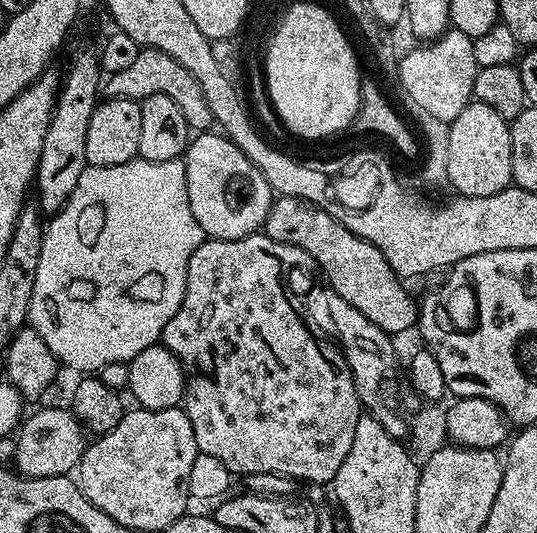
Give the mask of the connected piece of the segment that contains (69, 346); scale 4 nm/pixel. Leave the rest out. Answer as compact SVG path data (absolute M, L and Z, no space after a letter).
M136 157L124 164L112 164L111 166L87 166L80 175L80 184L68 196L68 200L62 205L61 210L53 215L45 223L42 231L42 247L40 248L40 264L36 267L36 284L32 284L31 315L38 314L36 329L48 344L48 348L58 359L63 367L71 366L78 372L97 372L104 368L104 364L116 364L117 362L130 363L136 355L144 352L144 348L159 345L164 328L172 316L180 308L186 291L186 273L188 272L188 260L196 248L204 240L200 224L196 224L196 216L192 216L192 208L188 204L188 188L186 187L186 164L182 158L176 160L164 160L153 162Z

